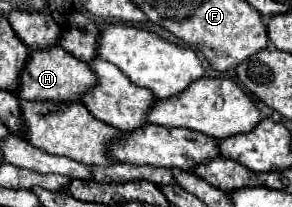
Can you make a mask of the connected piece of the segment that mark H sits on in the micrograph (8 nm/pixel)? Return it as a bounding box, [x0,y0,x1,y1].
[17,46,95,102]

